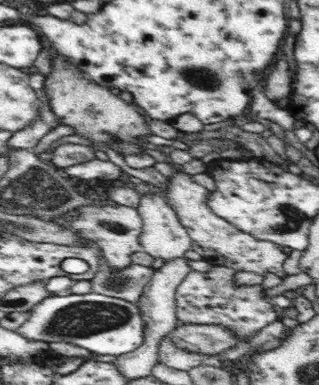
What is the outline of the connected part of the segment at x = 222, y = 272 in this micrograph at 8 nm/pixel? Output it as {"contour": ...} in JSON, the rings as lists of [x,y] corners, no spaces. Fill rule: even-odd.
{"contour":[[[214,265],[208,273],[198,273],[192,270],[186,275],[186,278],[180,283],[176,291],[176,316],[179,323],[186,324],[220,324],[226,326],[237,335],[239,341],[248,341],[266,325],[279,321],[278,315],[273,305],[266,301],[266,295],[262,290],[263,285],[238,286],[234,282],[236,271],[225,265]]]}

